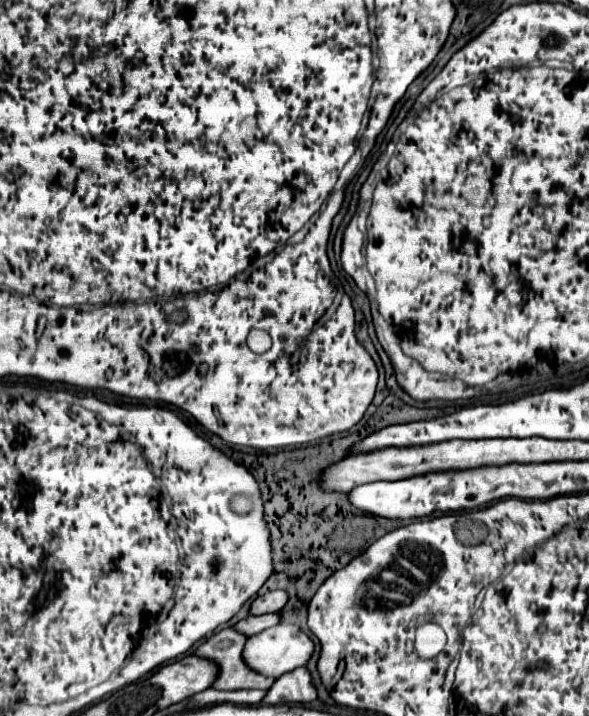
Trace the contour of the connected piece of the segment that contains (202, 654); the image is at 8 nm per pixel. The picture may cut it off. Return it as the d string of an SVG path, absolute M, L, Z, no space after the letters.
M223 628L215 632L211 638L207 638L193 654L205 660L215 662L217 666L217 678L211 688L215 690L265 690L269 684L273 684L273 678L265 678L251 668L245 666L241 660L241 648L245 644L245 636L235 632L233 628Z

